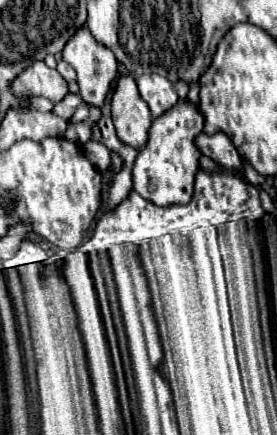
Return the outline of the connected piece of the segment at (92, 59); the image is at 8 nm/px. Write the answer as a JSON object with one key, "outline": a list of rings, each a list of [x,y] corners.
{"outline":[[[80,28],[62,50],[64,60],[78,74],[80,96],[88,106],[102,108],[112,80],[118,74],[118,62],[108,48],[98,44],[88,28]]]}

